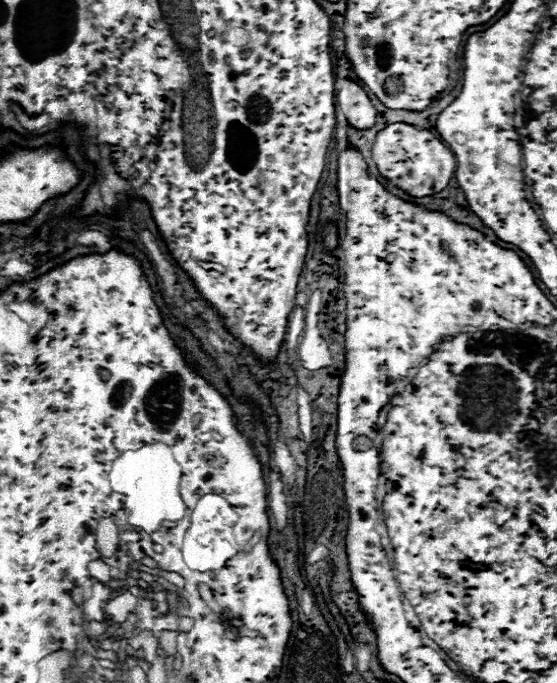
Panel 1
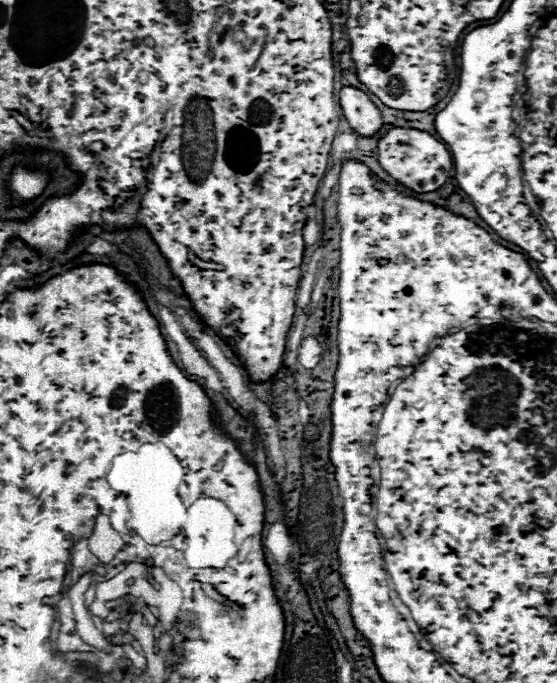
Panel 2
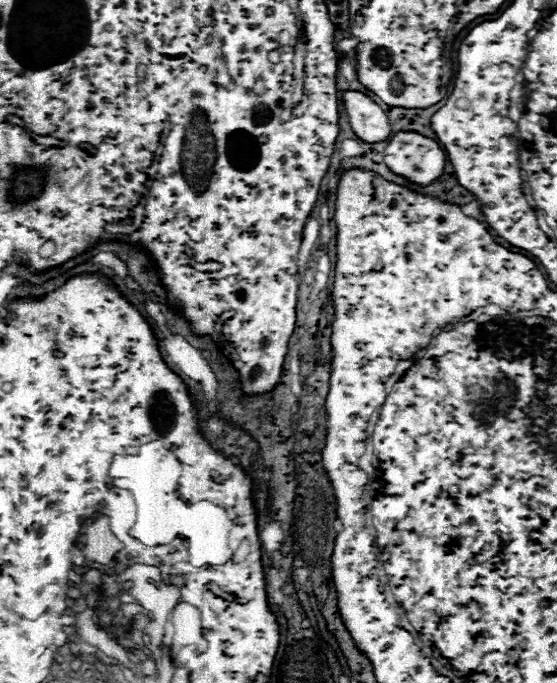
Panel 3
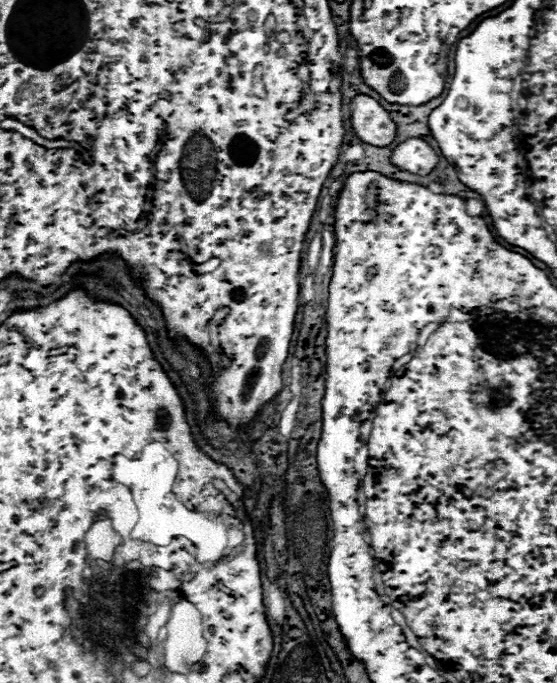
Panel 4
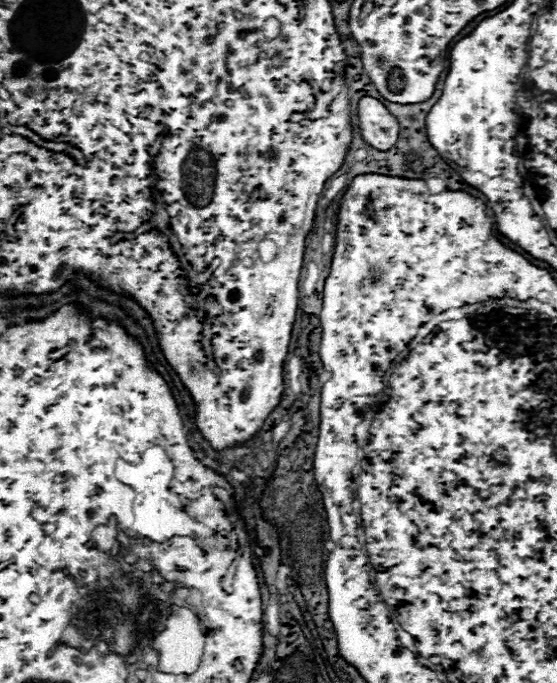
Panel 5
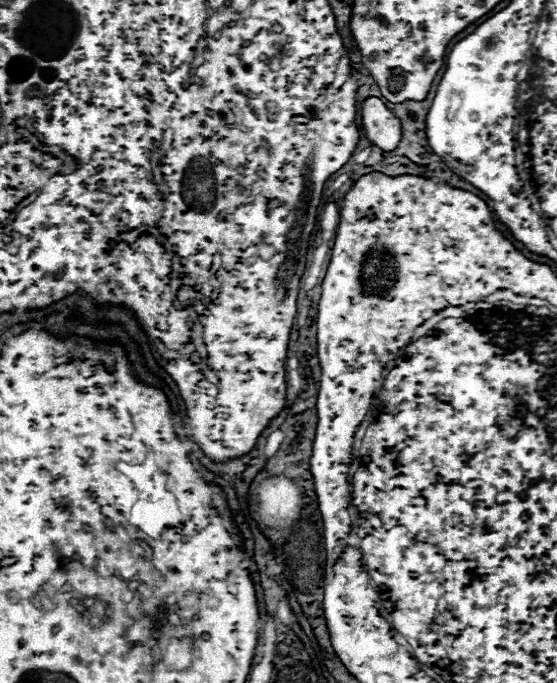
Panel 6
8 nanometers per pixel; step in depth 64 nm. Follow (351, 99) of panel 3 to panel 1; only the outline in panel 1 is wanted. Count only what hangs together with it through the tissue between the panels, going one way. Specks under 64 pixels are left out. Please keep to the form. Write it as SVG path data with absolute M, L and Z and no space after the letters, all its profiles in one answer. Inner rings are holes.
M350 78L342 80L340 90L336 94L336 102L354 128L362 130L362 128L370 128L374 124L374 118L376 118L374 106L372 106L366 90L360 88L354 80L350 80Z

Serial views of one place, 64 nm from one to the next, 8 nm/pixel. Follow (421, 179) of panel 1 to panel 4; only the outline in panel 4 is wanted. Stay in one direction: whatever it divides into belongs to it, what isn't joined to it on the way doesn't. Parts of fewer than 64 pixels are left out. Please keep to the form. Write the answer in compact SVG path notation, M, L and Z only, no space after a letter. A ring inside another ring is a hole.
M406 138L392 150L390 162L406 172L428 176L438 166L440 154L422 138Z

